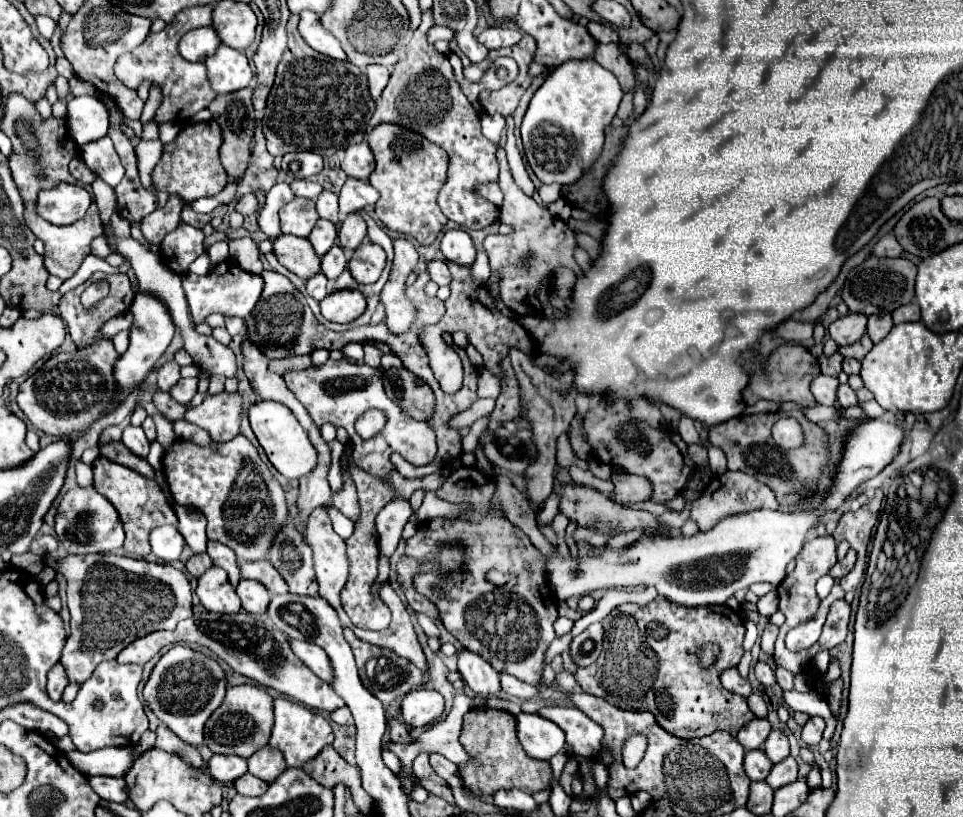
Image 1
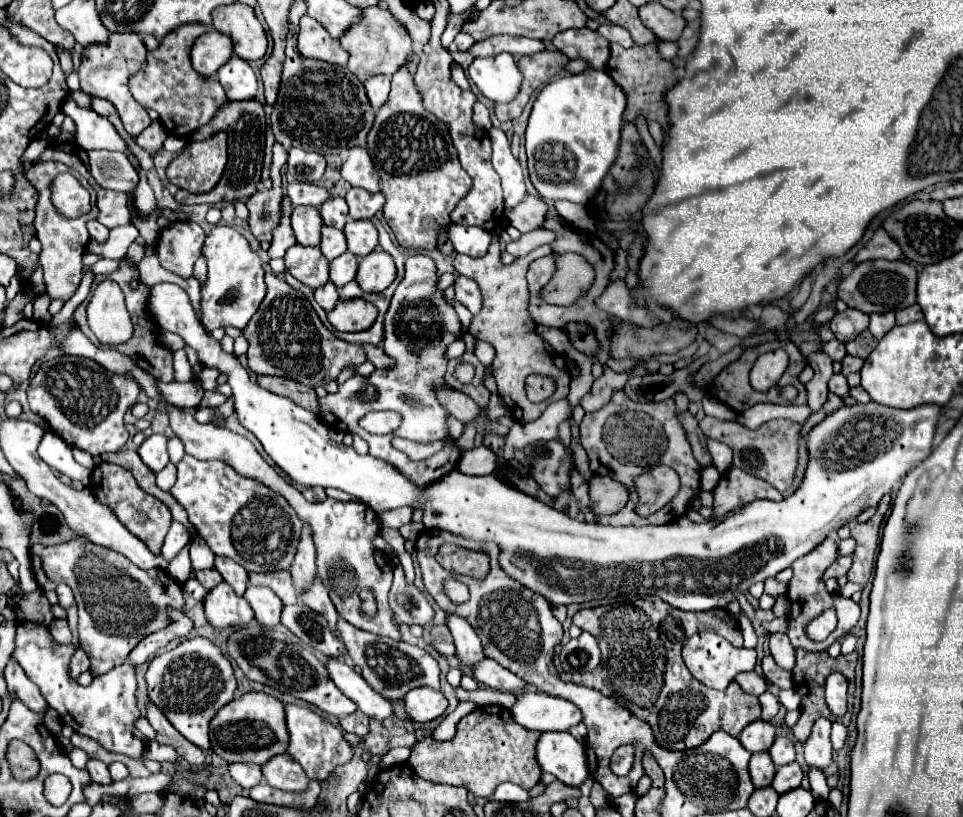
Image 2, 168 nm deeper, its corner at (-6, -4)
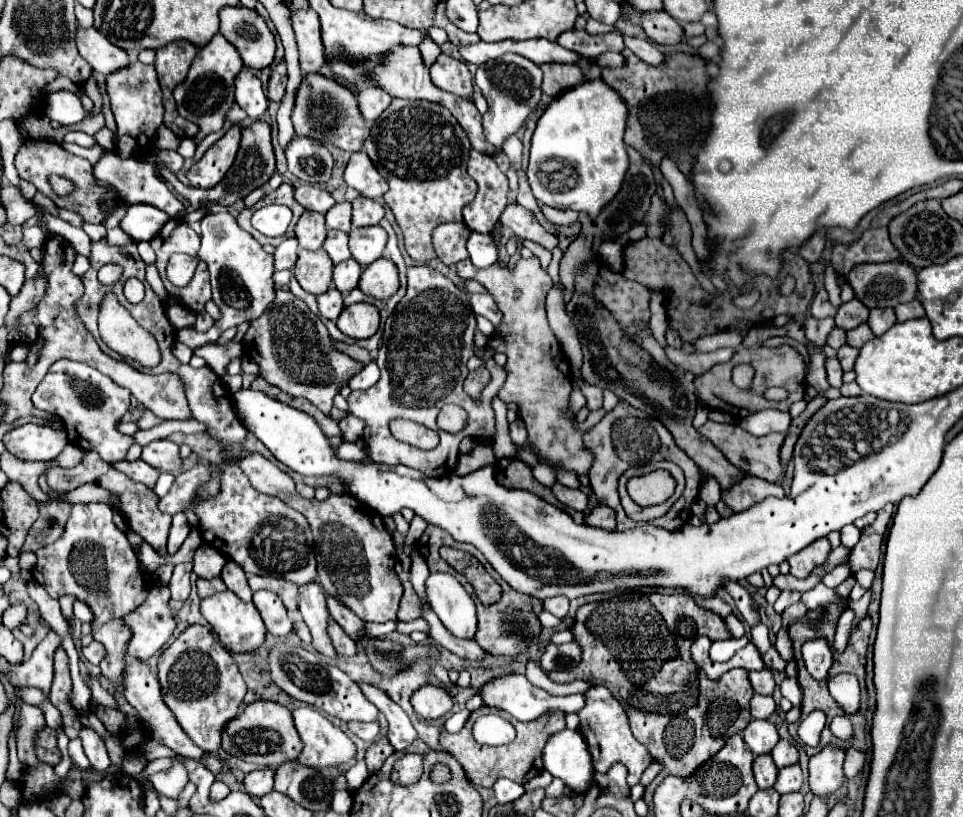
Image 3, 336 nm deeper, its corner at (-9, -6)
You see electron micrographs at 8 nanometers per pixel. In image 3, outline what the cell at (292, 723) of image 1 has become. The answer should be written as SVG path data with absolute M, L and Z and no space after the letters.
M303 706L293 710L297 732L305 744L299 762L311 768L341 766L355 756L355 744L325 714Z

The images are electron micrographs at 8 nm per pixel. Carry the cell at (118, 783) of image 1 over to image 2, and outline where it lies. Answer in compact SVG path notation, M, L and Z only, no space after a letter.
M88 760L88 764L86 764L86 770L90 772L90 776L92 776L92 782L96 782L96 784L102 784L102 786L108 786L108 784L112 784L110 772L108 772L108 768L106 768L106 764L104 764L104 762L98 762L98 760Z

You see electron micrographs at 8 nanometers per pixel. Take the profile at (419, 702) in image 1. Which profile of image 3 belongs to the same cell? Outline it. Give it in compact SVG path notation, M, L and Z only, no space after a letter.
M425 684L413 692L411 704L421 718L435 720L435 718L445 716L453 708L453 698L443 686Z

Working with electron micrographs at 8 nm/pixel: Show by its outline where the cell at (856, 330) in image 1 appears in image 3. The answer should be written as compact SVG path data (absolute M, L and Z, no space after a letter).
M853 298L837 308L835 324L843 330L853 330L859 324L867 322L867 318L869 318L869 308L865 308L857 298Z

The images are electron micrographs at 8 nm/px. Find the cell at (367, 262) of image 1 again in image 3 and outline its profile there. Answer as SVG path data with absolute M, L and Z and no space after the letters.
M379 258L373 264L369 264L359 280L359 290L379 300L391 298L397 292L397 288L399 288L397 266L389 258Z

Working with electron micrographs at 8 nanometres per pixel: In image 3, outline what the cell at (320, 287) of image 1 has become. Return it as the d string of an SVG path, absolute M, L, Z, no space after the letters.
M329 290L323 296L317 296L317 304L319 304L319 316L327 320L337 320L345 308L339 290Z

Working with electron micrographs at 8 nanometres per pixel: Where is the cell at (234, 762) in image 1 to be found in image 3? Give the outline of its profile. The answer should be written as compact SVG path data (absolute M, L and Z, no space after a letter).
M271 768L249 772L243 780L247 794L251 794L255 798L261 798L263 794L269 794L273 790L273 776L275 776L275 772Z

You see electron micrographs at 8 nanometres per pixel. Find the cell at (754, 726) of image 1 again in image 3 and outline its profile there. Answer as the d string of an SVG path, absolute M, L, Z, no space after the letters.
M751 720L749 726L743 730L743 738L755 756L769 754L779 742L777 728L769 720Z

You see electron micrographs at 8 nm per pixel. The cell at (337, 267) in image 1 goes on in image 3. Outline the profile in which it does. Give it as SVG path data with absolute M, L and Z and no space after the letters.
M349 258L349 260L341 262L341 264L335 264L333 282L335 282L335 286L337 286L337 290L341 294L347 294L353 288L357 288L359 276L361 276L361 266L353 258Z

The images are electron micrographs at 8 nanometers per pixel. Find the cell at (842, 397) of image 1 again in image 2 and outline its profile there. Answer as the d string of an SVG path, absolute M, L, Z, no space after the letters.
M834 374L832 380L828 382L828 388L830 388L830 392L834 392L834 394L840 396L840 398L846 398L846 396L850 394L848 382L846 382L846 378L844 378L842 374Z

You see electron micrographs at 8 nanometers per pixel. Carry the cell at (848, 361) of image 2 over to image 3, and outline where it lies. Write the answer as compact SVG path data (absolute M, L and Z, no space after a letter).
M843 344L843 346L837 350L837 358L839 358L841 368L843 368L845 372L853 368L853 362L855 362L857 354L859 354L859 350L853 348L853 346L849 346L849 344Z

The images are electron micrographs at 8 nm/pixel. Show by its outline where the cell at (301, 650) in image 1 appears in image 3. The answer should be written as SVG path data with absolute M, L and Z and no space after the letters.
M359 684L367 700L371 700L381 714L387 716L389 720L389 742L395 750L405 750L413 740L417 740L417 730L413 728L409 716L379 688L369 686L369 684Z

